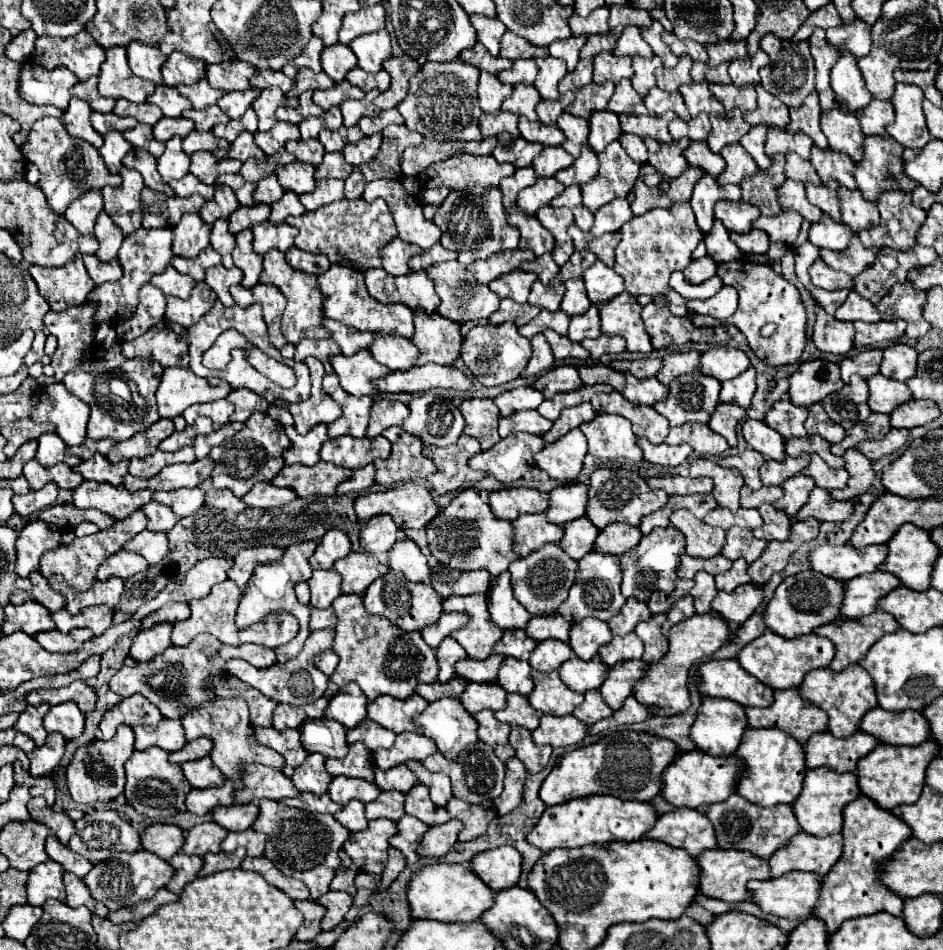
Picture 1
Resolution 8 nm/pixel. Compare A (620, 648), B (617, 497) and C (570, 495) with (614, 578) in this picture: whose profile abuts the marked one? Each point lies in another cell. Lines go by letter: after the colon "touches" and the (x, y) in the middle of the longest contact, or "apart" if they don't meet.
A: apart
B: apart
C: apart

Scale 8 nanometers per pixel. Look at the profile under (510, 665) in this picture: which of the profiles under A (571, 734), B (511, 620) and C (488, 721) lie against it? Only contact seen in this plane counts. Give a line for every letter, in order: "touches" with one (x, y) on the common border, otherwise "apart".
A: apart
B: apart
C: apart

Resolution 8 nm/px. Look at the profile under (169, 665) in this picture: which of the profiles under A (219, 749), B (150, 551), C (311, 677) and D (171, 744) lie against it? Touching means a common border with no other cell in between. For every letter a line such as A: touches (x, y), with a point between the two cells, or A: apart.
A: touches (197, 706)
B: apart
C: touches (248, 662)
D: touches (171, 719)

